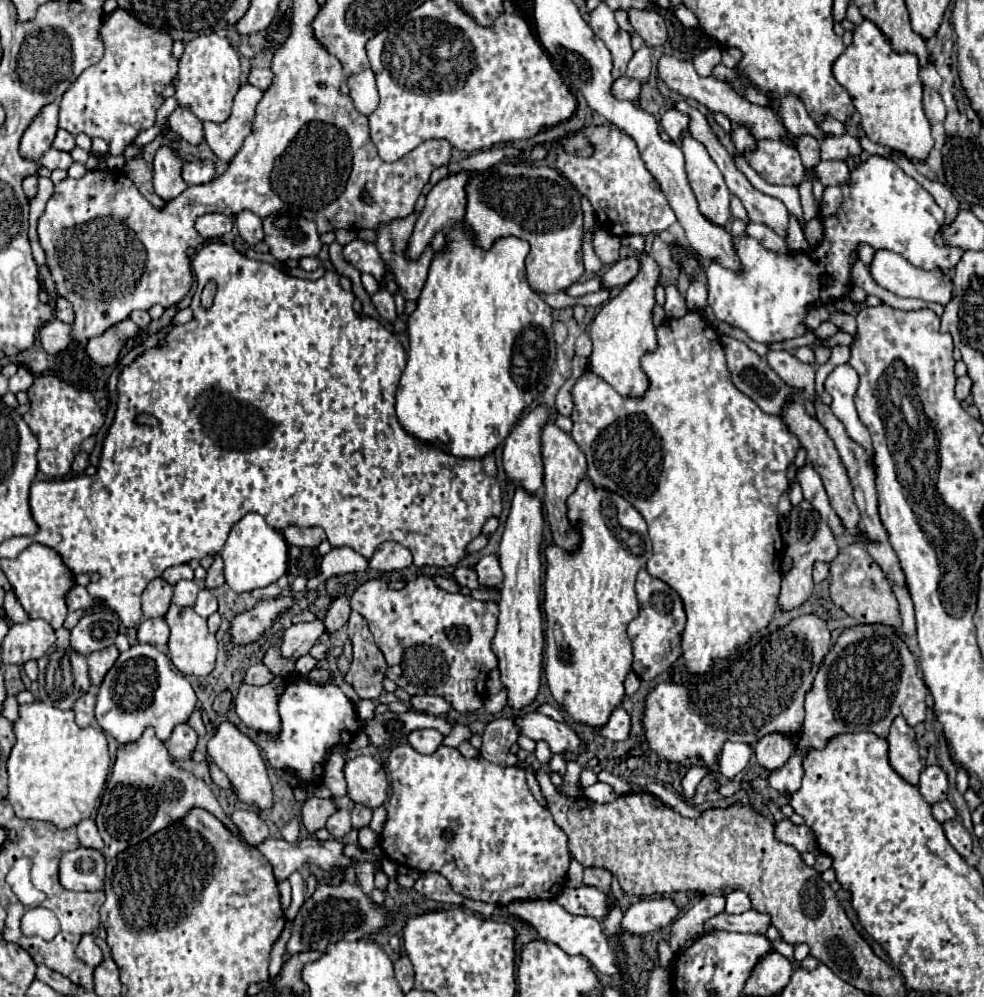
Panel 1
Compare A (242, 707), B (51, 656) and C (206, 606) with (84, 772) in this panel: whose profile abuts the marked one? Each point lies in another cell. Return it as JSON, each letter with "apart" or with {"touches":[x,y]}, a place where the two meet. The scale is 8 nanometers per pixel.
{"A":"apart","B":{"touches":[53,706]},"C":"apart"}

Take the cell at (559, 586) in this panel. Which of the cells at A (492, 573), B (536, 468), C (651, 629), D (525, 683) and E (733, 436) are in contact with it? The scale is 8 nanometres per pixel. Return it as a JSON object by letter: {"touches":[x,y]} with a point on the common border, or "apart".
{"A":"apart","B":"apart","C":{"touches":[633,618]},"D":{"touches":[544,625]},"E":{"touches":[634,508]}}

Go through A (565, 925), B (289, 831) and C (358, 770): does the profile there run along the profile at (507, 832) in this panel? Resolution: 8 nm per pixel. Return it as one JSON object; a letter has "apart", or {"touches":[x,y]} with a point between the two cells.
{"A":{"touches":[531,899]},"B":"apart","C":{"touches":[387,776]}}

